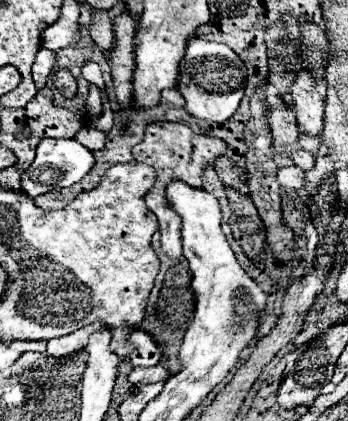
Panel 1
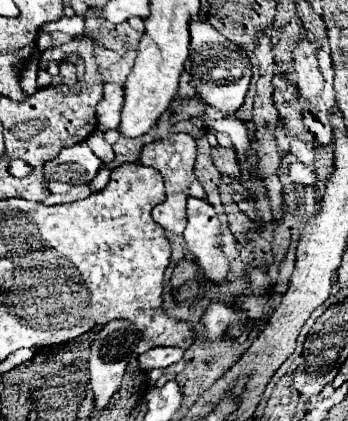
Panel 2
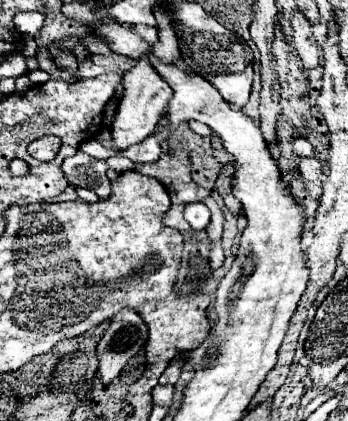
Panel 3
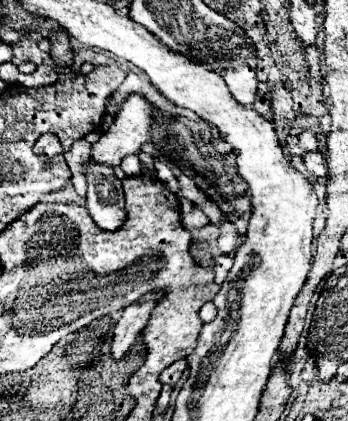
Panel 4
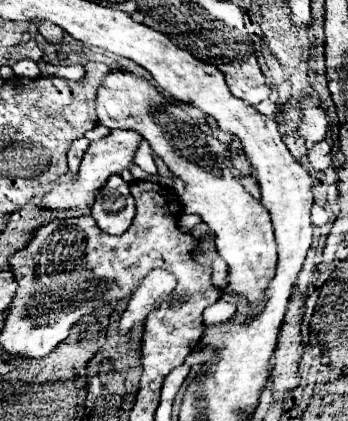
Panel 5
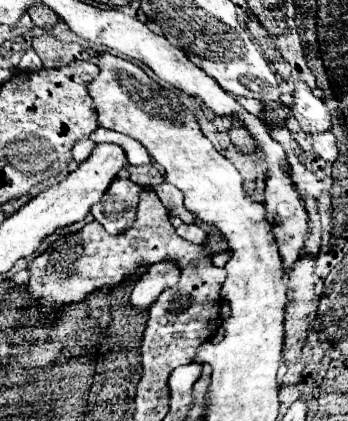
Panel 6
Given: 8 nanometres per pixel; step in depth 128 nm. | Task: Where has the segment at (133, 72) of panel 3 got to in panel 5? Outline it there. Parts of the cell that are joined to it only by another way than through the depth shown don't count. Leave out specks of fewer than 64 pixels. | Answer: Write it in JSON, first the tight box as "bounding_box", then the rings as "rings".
{"bounding_box":[42,130,142,208],"rings":[[[112,130],[106,138],[90,142],[90,146],[84,154],[84,160],[80,164],[80,174],[72,182],[52,188],[44,196],[42,206],[44,208],[86,208],[86,206],[90,206],[94,202],[96,192],[102,188],[102,184],[108,180],[108,176],[118,174],[132,164],[140,142],[142,142],[142,136],[132,130]]]}

